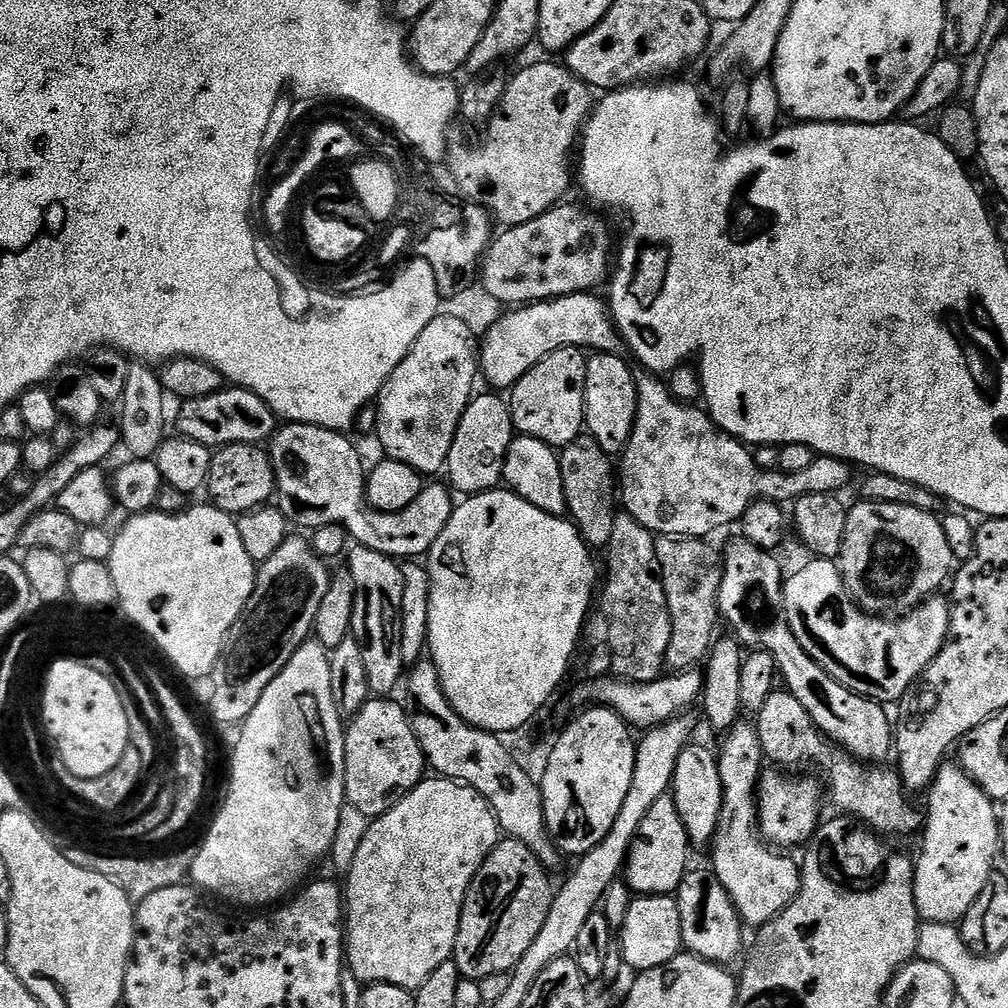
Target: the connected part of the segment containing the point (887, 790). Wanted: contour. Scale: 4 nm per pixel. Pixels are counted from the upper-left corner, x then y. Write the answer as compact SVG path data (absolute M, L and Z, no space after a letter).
M773 690L770 698L766 698L762 710L755 713L754 723L765 757L784 770L800 770L803 764L813 764L826 781L827 795L828 792L832 795L841 813L863 822L885 838L912 836L916 831L916 835L921 831L921 809L919 812L908 801L910 796L900 781L899 771L891 767L884 768L888 766L869 766L833 744L813 725L810 714L802 710L802 702L798 702L798 698L794 698L788 691Z

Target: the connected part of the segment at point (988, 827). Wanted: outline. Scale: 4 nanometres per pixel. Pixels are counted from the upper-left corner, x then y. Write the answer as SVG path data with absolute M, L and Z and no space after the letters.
M941 764L926 793L924 849L920 860L918 856L915 861L916 881L912 884L921 921L939 924L956 924L964 919L970 906L974 906L974 898L982 894L982 886L986 886L997 867L1000 850L997 805L963 768L952 764Z

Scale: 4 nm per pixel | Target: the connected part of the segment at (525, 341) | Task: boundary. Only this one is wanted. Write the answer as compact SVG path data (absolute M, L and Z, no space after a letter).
M579 292L557 299L535 301L507 312L510 313L500 317L489 328L480 344L480 370L483 379L485 376L496 387L493 389L510 390L538 362L558 349L578 348L624 359L629 357L628 346L612 320L607 301L596 297L595 293Z

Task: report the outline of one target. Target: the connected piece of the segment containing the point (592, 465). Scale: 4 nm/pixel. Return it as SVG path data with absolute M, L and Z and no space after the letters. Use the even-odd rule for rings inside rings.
M577 442L561 449L559 459L567 500L567 511L580 529L580 536L593 549L607 547L618 515L618 494L611 457L594 442ZM617 508L617 509L616 509ZM596 547L596 548L595 548Z

